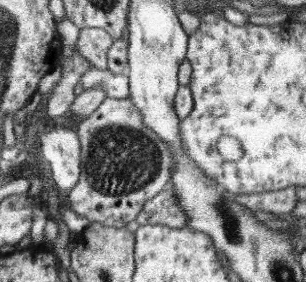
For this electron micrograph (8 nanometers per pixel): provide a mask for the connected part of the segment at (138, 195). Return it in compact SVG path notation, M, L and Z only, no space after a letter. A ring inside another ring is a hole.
M132 97L108 98L76 127L82 145L82 171L78 185L69 192L71 209L90 222L126 227L137 219L146 202L171 181L175 167L172 146L150 129Z

